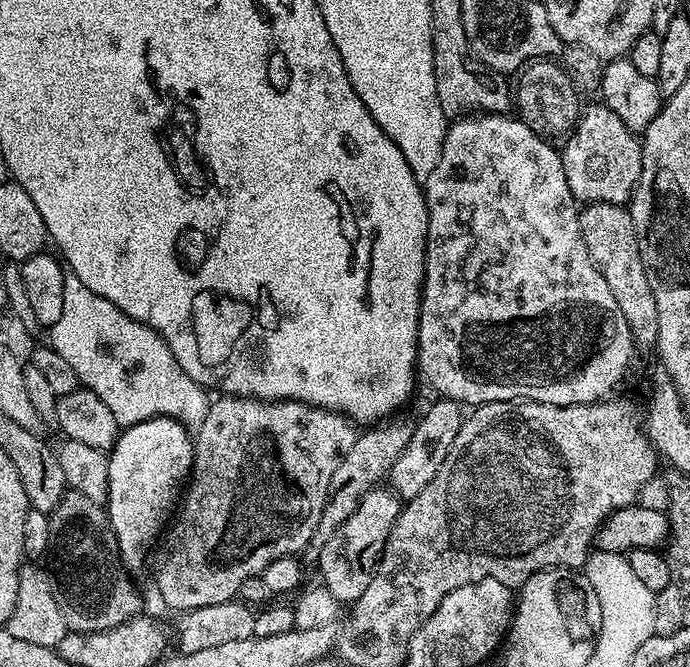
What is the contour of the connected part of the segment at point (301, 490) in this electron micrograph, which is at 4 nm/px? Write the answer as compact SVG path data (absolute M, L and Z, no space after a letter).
M221 395L213 399L206 410L206 418L200 428L194 432L194 455L190 479L182 496L182 503L175 513L174 519L167 525L156 552L156 565L152 568L152 576L156 579L156 592L160 600L168 608L177 608L177 613L183 614L198 606L221 604L233 599L239 587L246 578L258 576L274 562L274 558L296 556L312 540L320 519L324 516L324 507L328 504L328 488L333 487L334 472L342 462L342 458L354 446L358 428L348 417L340 412L331 412L325 408L315 408L313 404L303 404L297 400L255 400L249 396Z

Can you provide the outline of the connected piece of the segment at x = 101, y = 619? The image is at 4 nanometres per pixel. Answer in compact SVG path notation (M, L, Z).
M68 490L48 520L46 571L52 578L54 598L58 598L58 610L62 610L69 632L105 632L141 615L144 600L128 577L129 569L120 558L116 535L102 505Z

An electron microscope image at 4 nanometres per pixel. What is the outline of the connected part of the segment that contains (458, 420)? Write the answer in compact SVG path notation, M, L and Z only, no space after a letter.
M440 398L435 402L437 404L425 410L420 421L415 421L410 442L406 442L406 450L398 454L398 462L394 462L386 477L387 487L404 502L413 500L427 486L430 478L438 474L438 466L446 462L446 454L450 446L454 446L454 438L458 438L458 430L465 418L461 405L455 400Z

